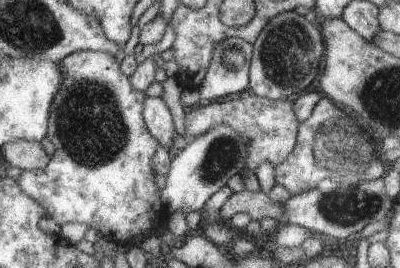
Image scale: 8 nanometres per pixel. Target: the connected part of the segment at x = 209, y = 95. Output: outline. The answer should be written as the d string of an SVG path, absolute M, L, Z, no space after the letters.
M226 38L213 52L208 72L197 89L201 99L215 102L250 87L251 59L254 45L242 38Z

